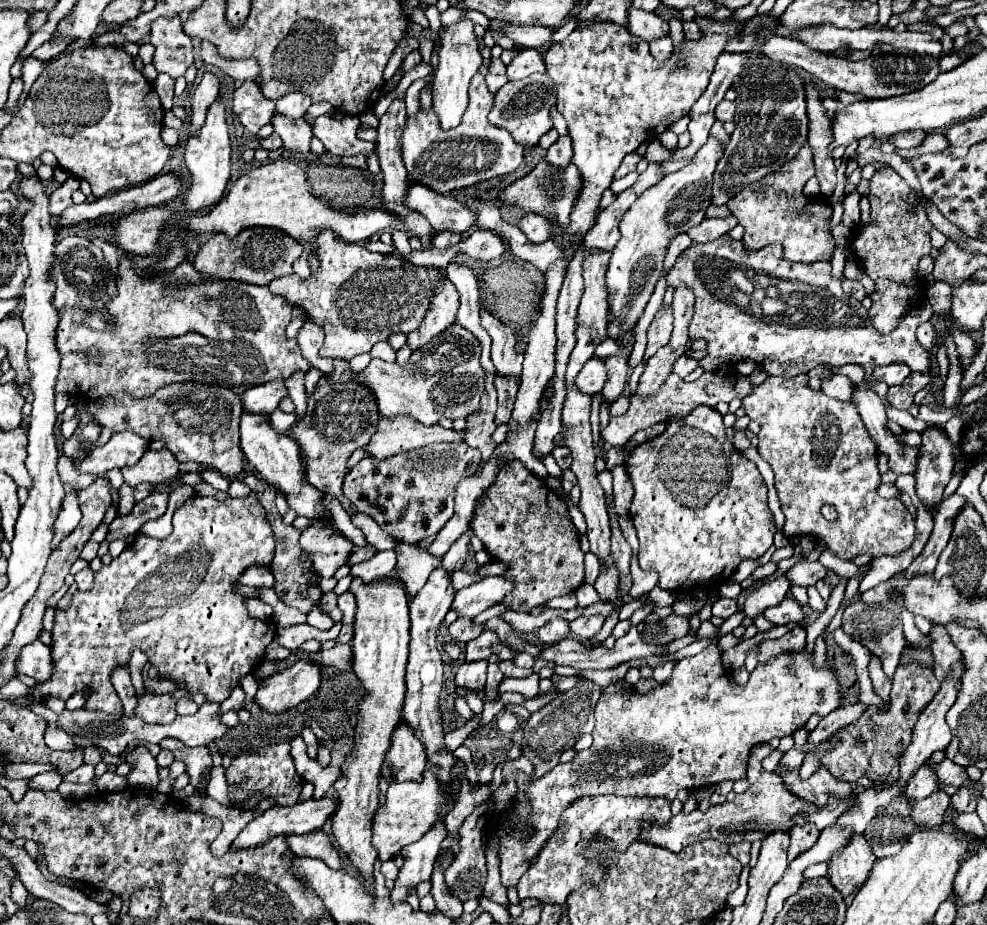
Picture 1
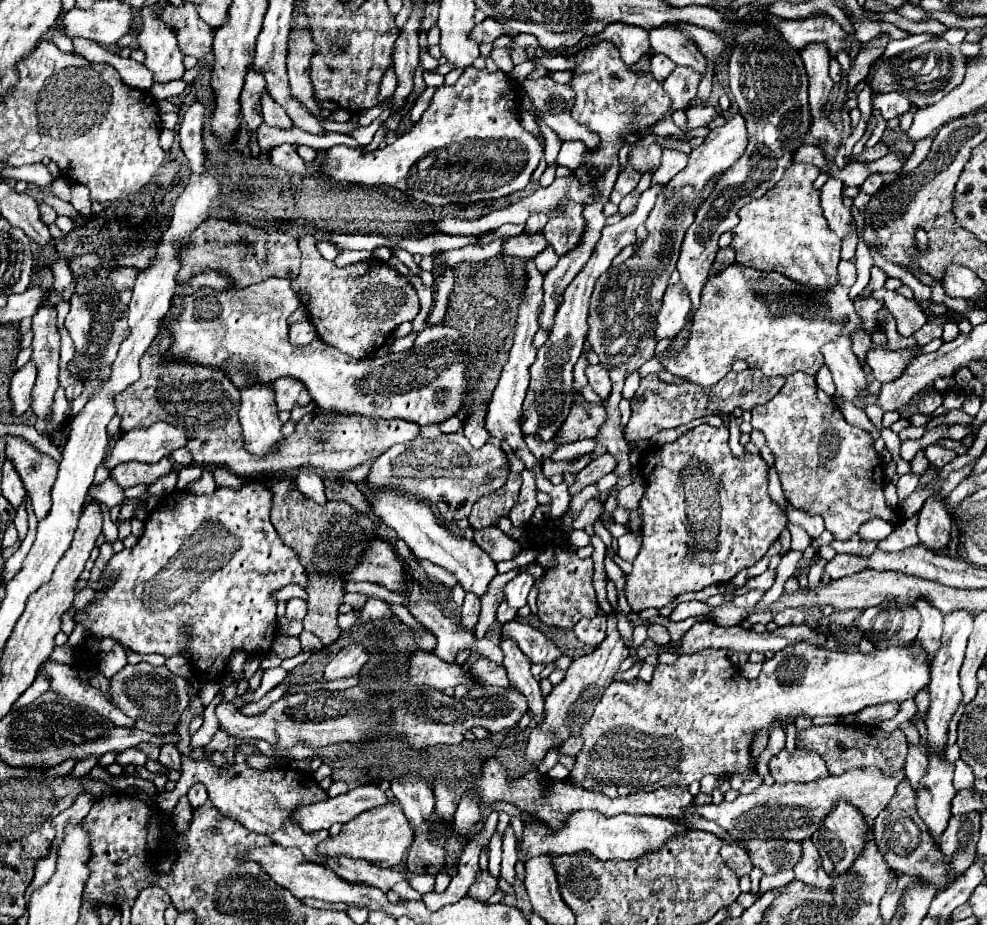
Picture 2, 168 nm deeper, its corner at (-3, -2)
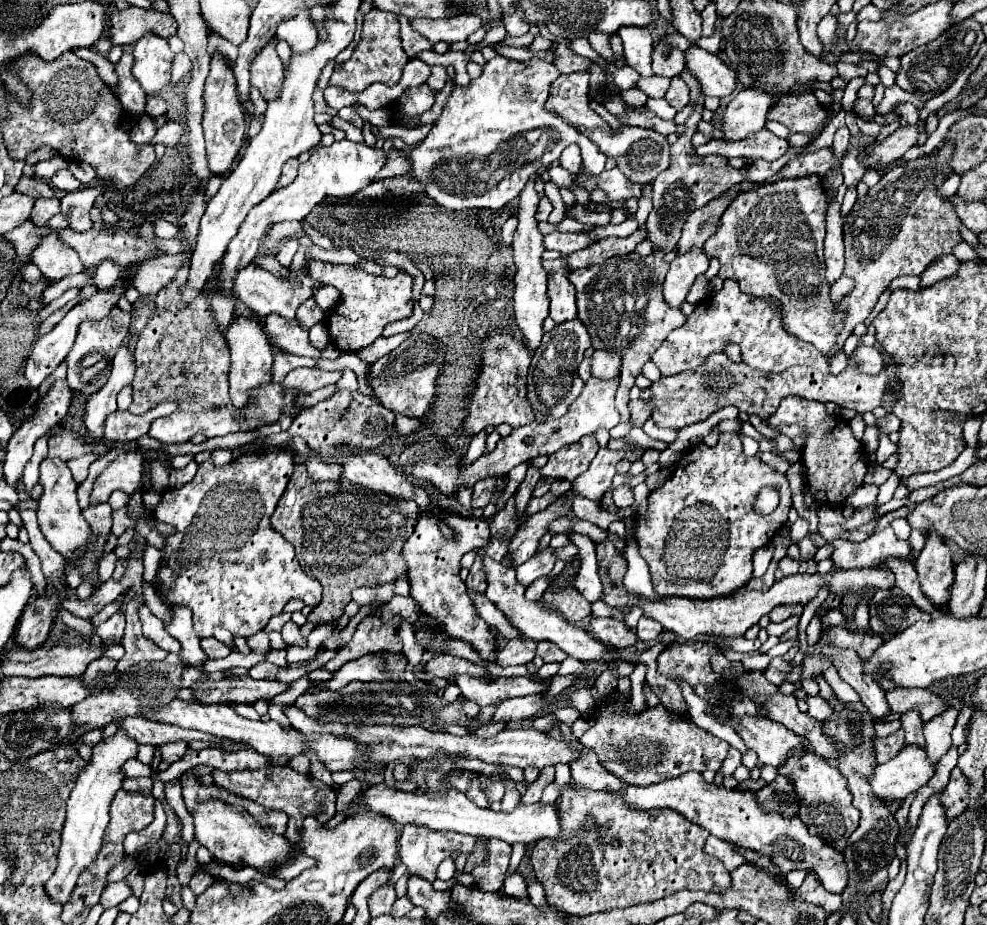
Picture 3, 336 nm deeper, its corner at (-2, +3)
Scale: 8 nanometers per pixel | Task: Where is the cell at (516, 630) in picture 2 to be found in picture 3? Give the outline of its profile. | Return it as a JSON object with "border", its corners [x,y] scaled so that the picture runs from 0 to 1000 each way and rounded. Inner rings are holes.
{"border":[[[545,694],[545,705],[543,705],[551,716],[571,716],[573,707],[559,694]]]}

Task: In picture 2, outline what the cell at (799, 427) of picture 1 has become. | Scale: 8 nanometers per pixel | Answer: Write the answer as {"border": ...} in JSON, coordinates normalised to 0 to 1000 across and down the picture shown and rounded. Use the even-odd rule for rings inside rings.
{"border":[[[807,401],[795,410],[795,418],[771,440],[765,440],[761,459],[763,464],[769,464],[775,468],[777,483],[783,488],[785,494],[785,507],[789,511],[793,531],[801,548],[816,552],[818,557],[832,557],[836,559],[836,572],[846,578],[850,585],[860,585],[864,578],[868,578],[870,570],[876,563],[882,563],[887,559],[897,561],[905,570],[913,565],[913,557],[907,548],[901,548],[895,533],[895,518],[893,514],[893,496],[891,490],[884,483],[884,472],[880,466],[874,466],[872,462],[866,462],[856,455],[854,446],[846,436],[832,436],[826,427],[828,414],[826,408],[814,401]]]}

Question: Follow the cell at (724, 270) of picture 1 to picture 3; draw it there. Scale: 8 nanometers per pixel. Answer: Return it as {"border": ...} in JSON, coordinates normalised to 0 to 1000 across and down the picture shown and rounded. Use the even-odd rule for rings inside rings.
{"border":[[[736,303],[734,311],[727,318],[721,318],[715,324],[711,324],[695,344],[693,352],[677,361],[673,372],[663,381],[661,391],[669,398],[671,406],[683,406],[697,398],[707,398],[717,387],[717,383],[732,381],[734,372],[738,370],[748,372],[752,376],[754,394],[768,400],[792,402],[809,394],[831,398],[833,402],[841,400],[837,387],[833,387],[833,383],[823,372],[813,370],[806,363],[794,359],[792,337],[786,324],[754,318],[742,303]]]}

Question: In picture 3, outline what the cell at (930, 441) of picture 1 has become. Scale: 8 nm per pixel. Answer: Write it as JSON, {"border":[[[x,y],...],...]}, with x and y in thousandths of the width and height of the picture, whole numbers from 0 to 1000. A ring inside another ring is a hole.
{"border":[[[950,577],[938,579],[938,590],[928,605],[928,618],[932,625],[932,634],[936,644],[944,651],[944,655],[958,657],[960,655],[960,636],[967,625],[967,610],[963,601],[963,592]]]}

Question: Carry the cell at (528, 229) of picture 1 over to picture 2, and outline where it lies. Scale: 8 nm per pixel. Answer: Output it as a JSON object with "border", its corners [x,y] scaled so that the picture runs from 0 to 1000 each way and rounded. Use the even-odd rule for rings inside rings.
{"border":[[[548,230],[538,232],[536,239],[532,241],[532,252],[536,252],[536,254],[540,254],[540,252],[548,252],[548,248],[552,245],[552,239],[554,239],[554,235],[548,232]]]}

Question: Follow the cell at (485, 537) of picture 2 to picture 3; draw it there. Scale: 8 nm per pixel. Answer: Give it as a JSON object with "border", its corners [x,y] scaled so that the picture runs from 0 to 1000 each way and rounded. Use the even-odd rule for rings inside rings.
{"border":[[[442,551],[442,556],[446,556],[450,564],[454,564],[454,569],[458,569],[462,582],[452,584],[450,577],[446,577],[446,569],[442,569],[442,562],[434,560],[434,556],[430,556],[430,560],[424,562],[419,577],[409,588],[407,595],[407,601],[413,610],[411,623],[417,634],[417,646],[424,651],[430,664],[446,670],[450,675],[450,681],[458,690],[474,694],[488,714],[503,716],[503,685],[498,685],[496,677],[482,664],[482,657],[472,642],[470,629],[466,627],[466,605],[478,592],[486,594],[494,588],[496,582],[494,566],[490,562],[474,560],[464,554]]]}

